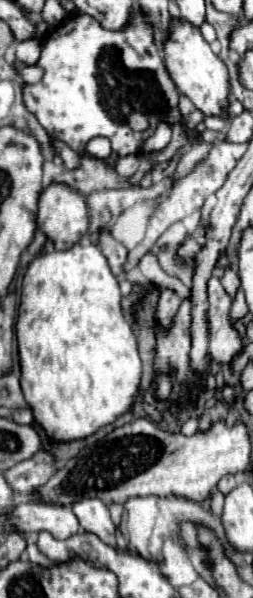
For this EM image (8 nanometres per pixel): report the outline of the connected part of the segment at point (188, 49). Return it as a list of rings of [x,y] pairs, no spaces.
[[[178,19],[172,21],[174,21],[174,29],[170,31],[170,41],[162,45],[164,63],[170,73],[170,79],[176,83],[178,91],[184,93],[194,103],[194,107],[200,109],[204,115],[216,115],[228,119],[230,77],[226,63],[210,49],[198,27],[186,25],[186,21],[178,21]]]

